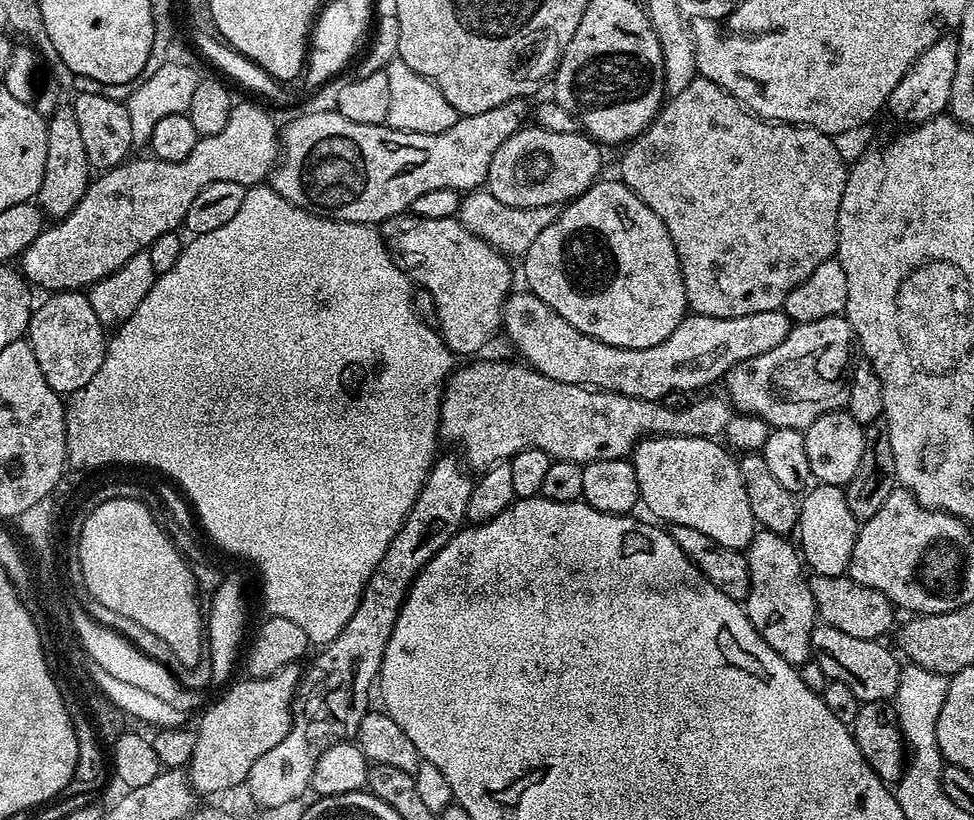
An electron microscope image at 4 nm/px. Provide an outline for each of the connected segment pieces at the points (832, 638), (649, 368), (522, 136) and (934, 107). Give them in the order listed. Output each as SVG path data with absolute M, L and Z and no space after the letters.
M823 622L817 623L812 631L812 660L825 672L828 680L837 680L850 686L862 702L865 700L891 701L900 685L901 661L896 661L897 653L880 640L854 638L834 630L834 626Z
M516 290L509 295L508 301L504 304L502 332L512 339L513 346L525 356L523 359L543 376L567 384L582 384L605 392L617 392L630 398L663 401L664 397L672 392L691 394L695 388L704 388L715 380L723 381L734 366L758 354L766 354L766 350L774 350L774 346L786 342L792 325L792 321L783 310L746 314L742 318L710 318L688 314L676 327L674 334L670 334L666 342L658 342L658 346L619 348L582 334L582 330L570 326L570 322L566 322L562 314L554 314L554 310L550 310L550 306L546 306L546 302L542 302L542 298L538 298L533 292Z
M525 126L498 146L498 154L494 154L494 162L490 162L487 191L498 198L498 202L506 202L506 206L563 206L597 183L601 175L600 151L601 145L583 131L555 132Z
M945 34L933 42L928 49L902 74L902 82L894 86L886 105L900 126L925 124L927 120L941 115L948 108L950 90L954 86L954 69L958 67L958 46L951 35Z

